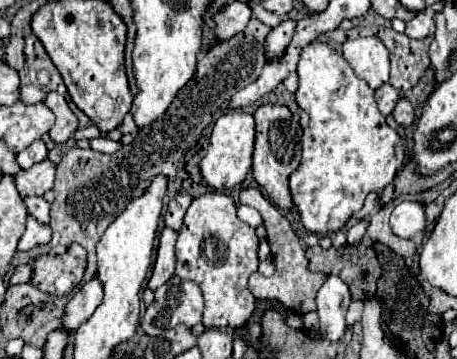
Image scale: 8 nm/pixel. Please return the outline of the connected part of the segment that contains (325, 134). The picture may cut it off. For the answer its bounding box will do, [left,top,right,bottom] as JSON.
[289,42,405,236]

